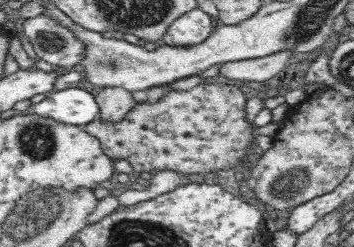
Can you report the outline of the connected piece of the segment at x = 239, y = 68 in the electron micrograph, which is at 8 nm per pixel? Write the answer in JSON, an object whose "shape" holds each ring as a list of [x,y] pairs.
{"shape":[[[290,50],[274,52],[262,58],[248,58],[225,62],[220,66],[219,74],[228,80],[242,82],[264,83],[276,76],[288,63],[287,60],[294,53]]]}

